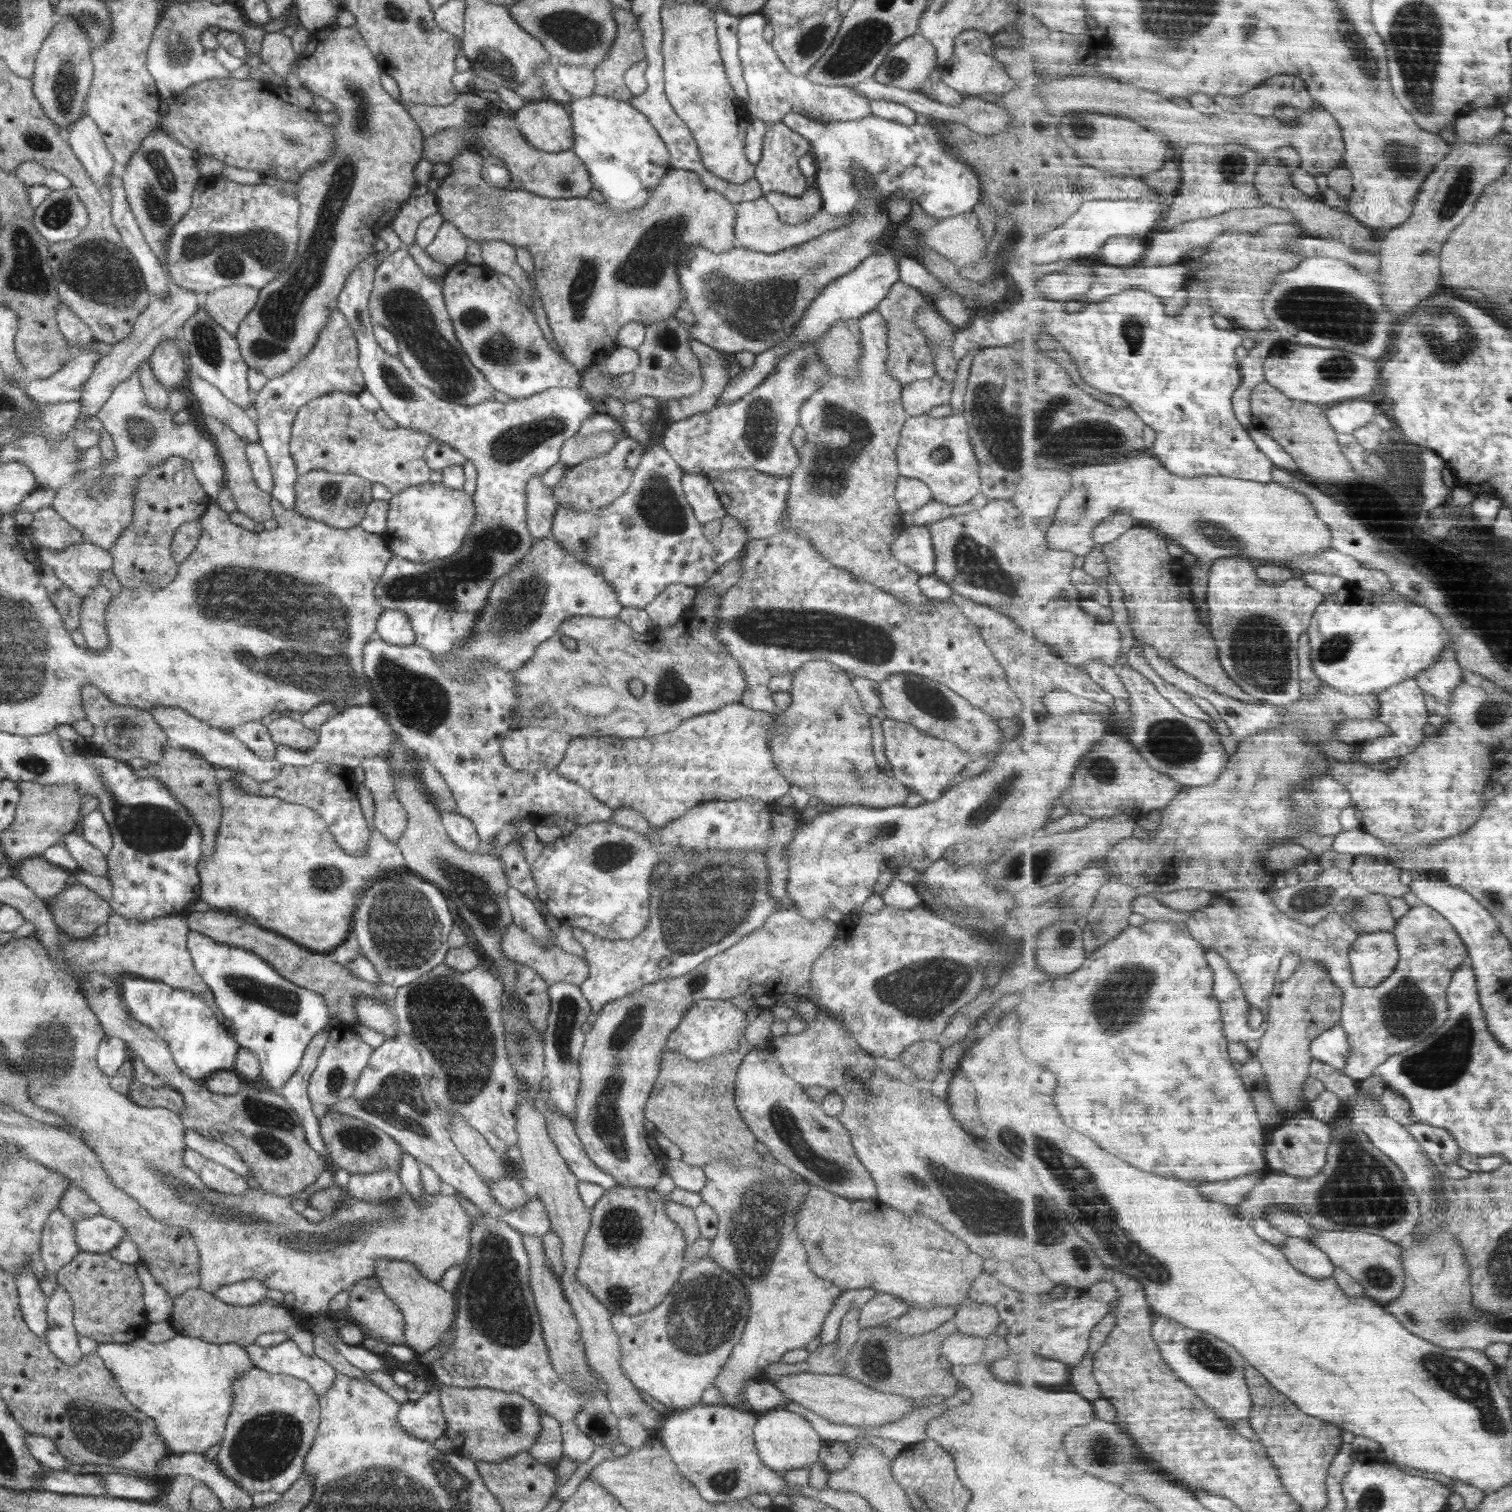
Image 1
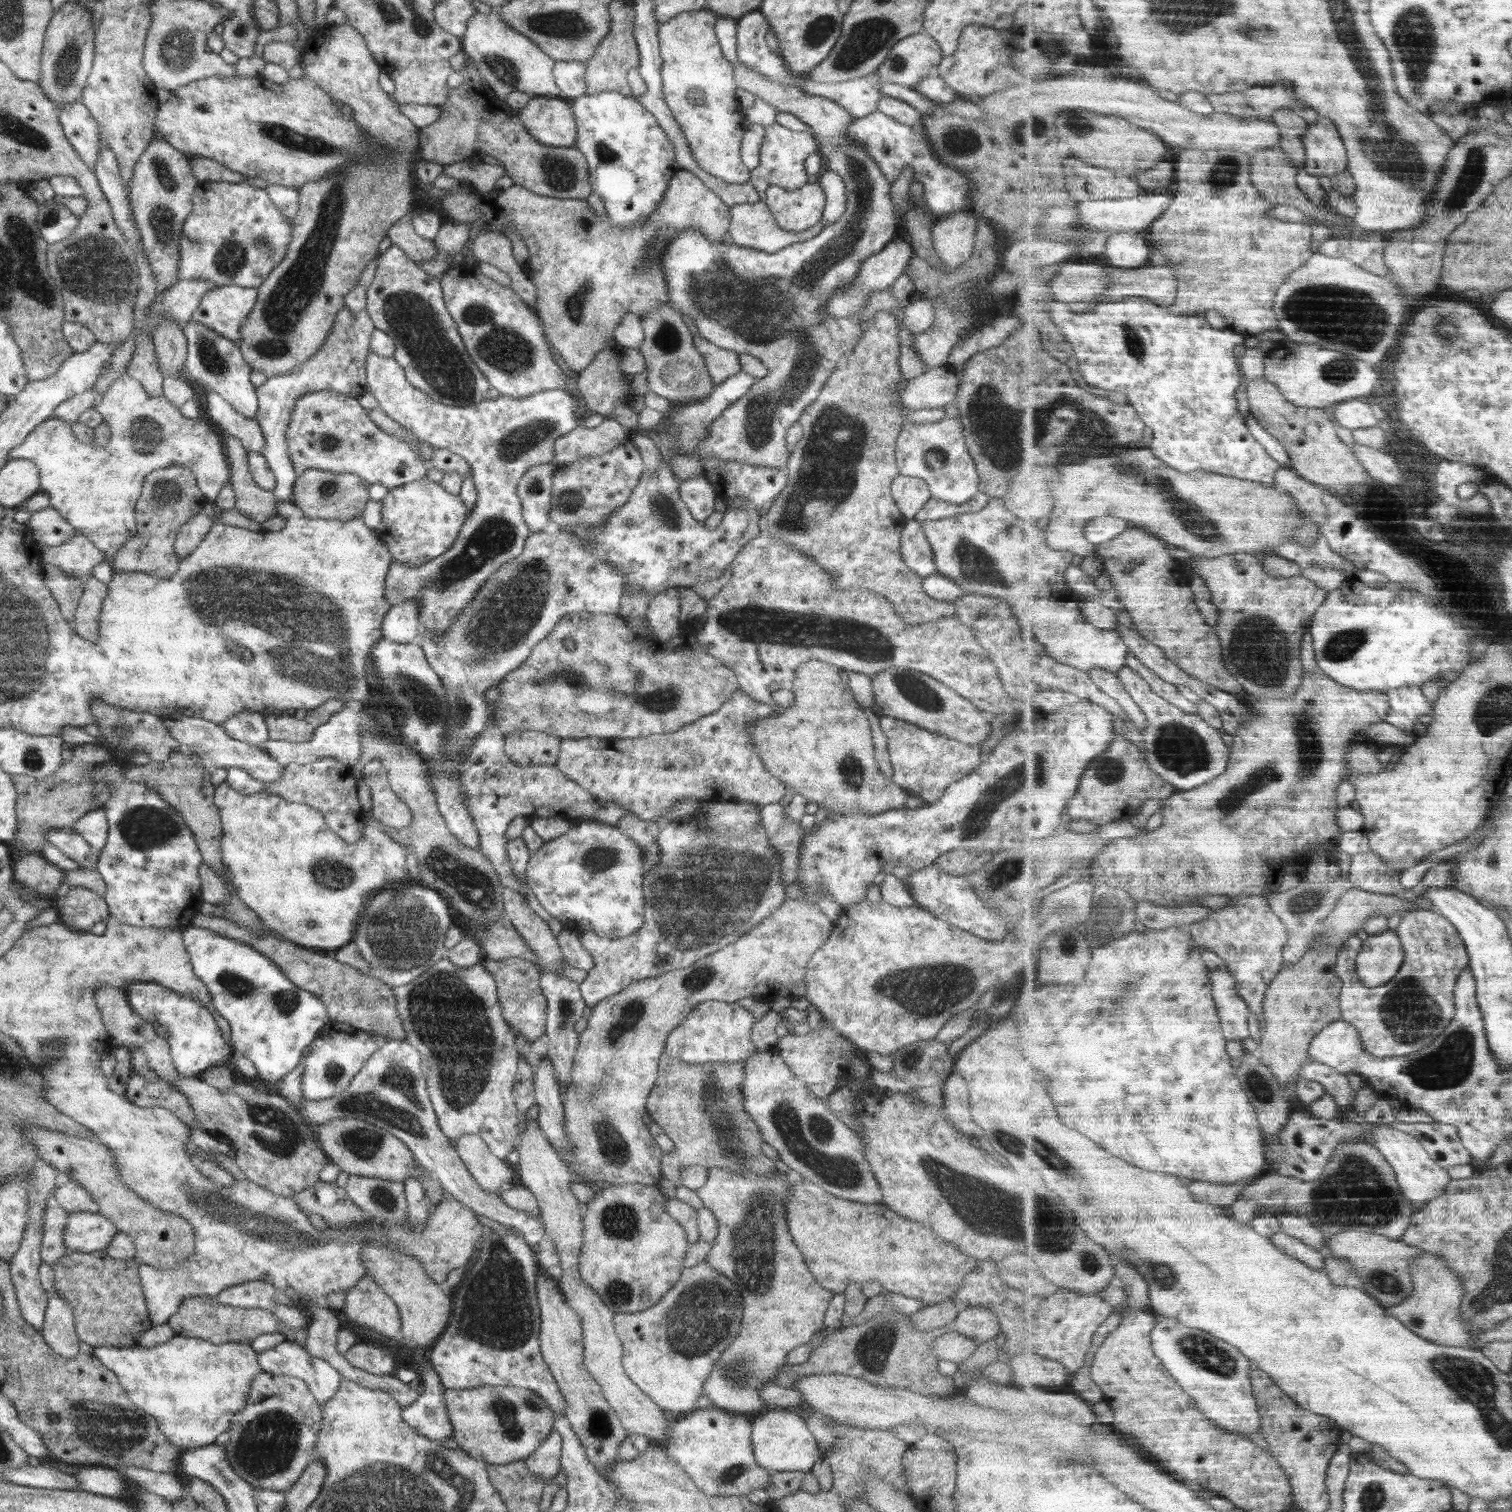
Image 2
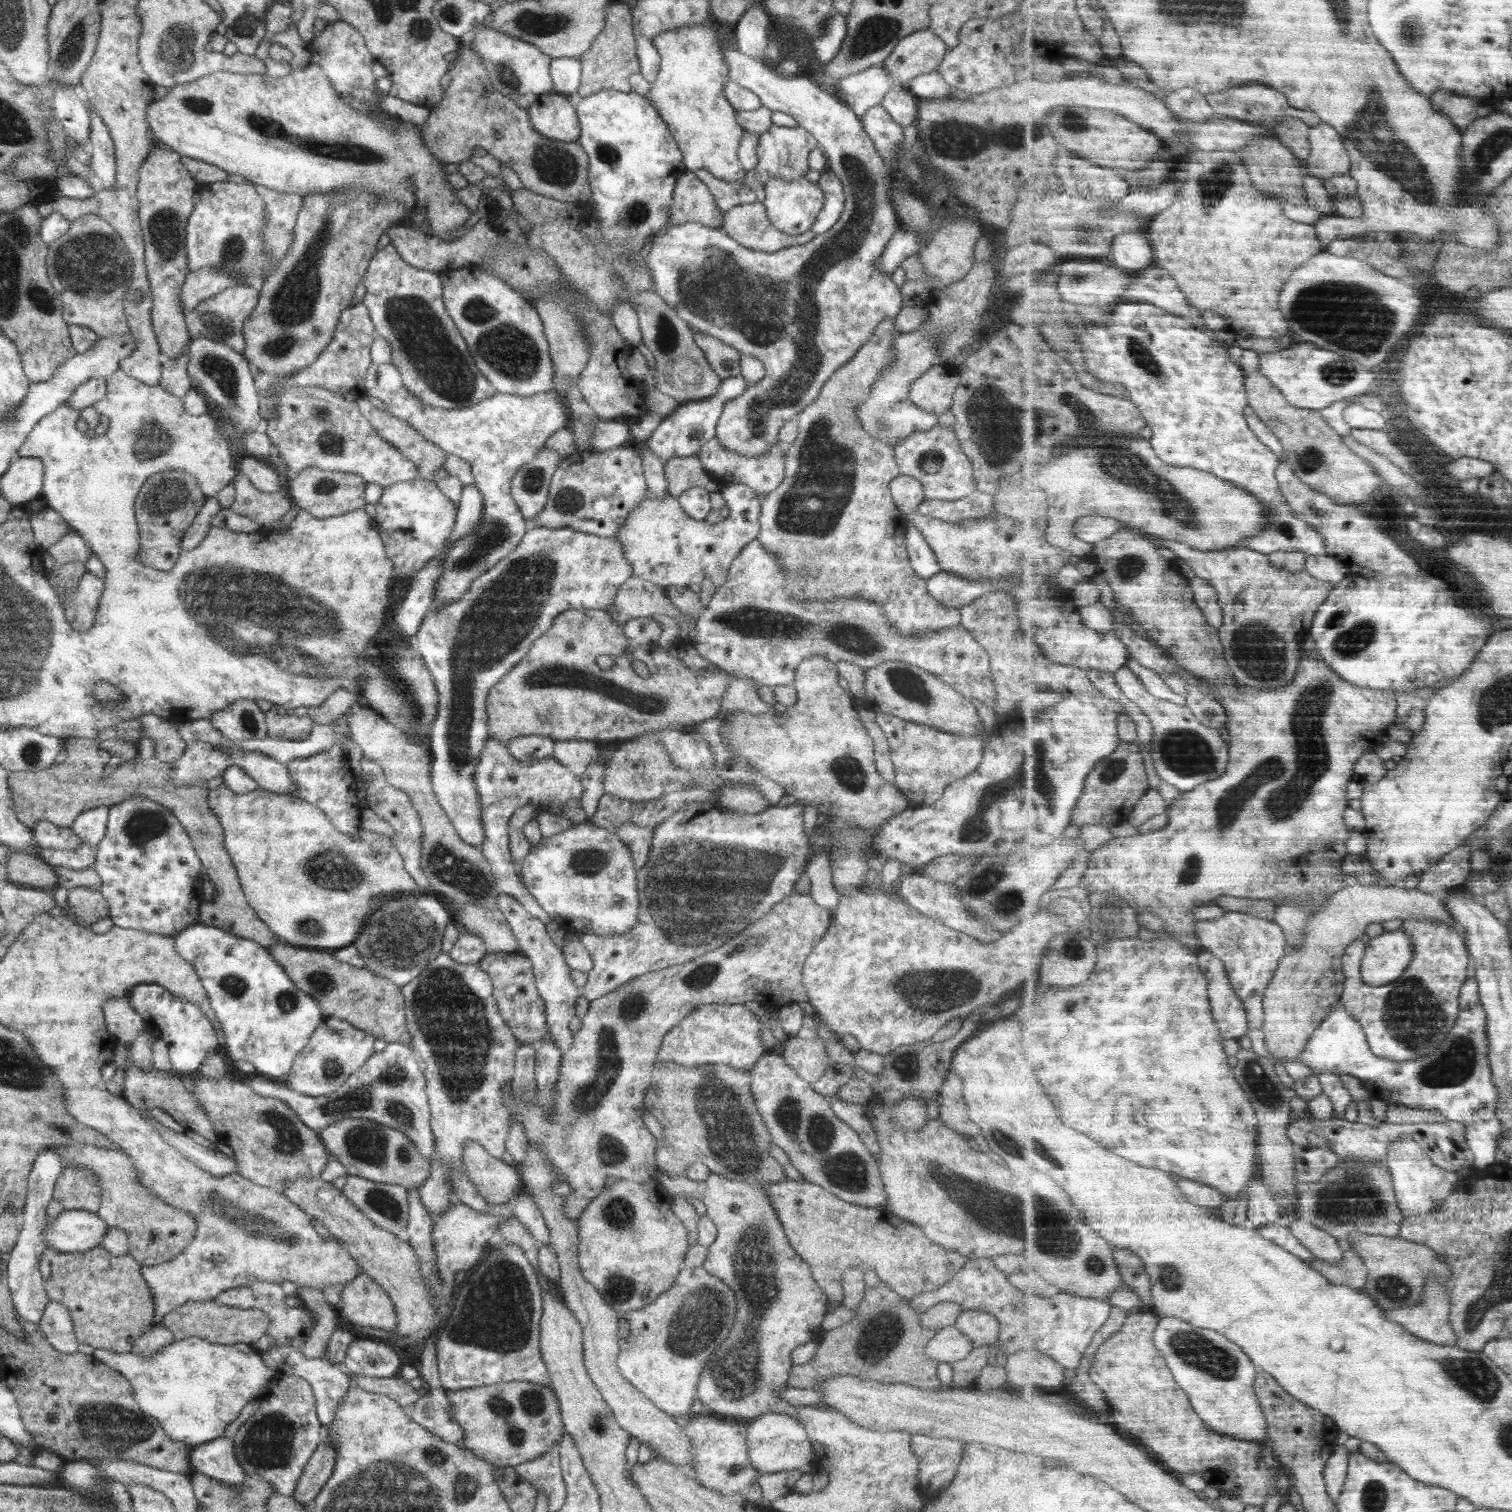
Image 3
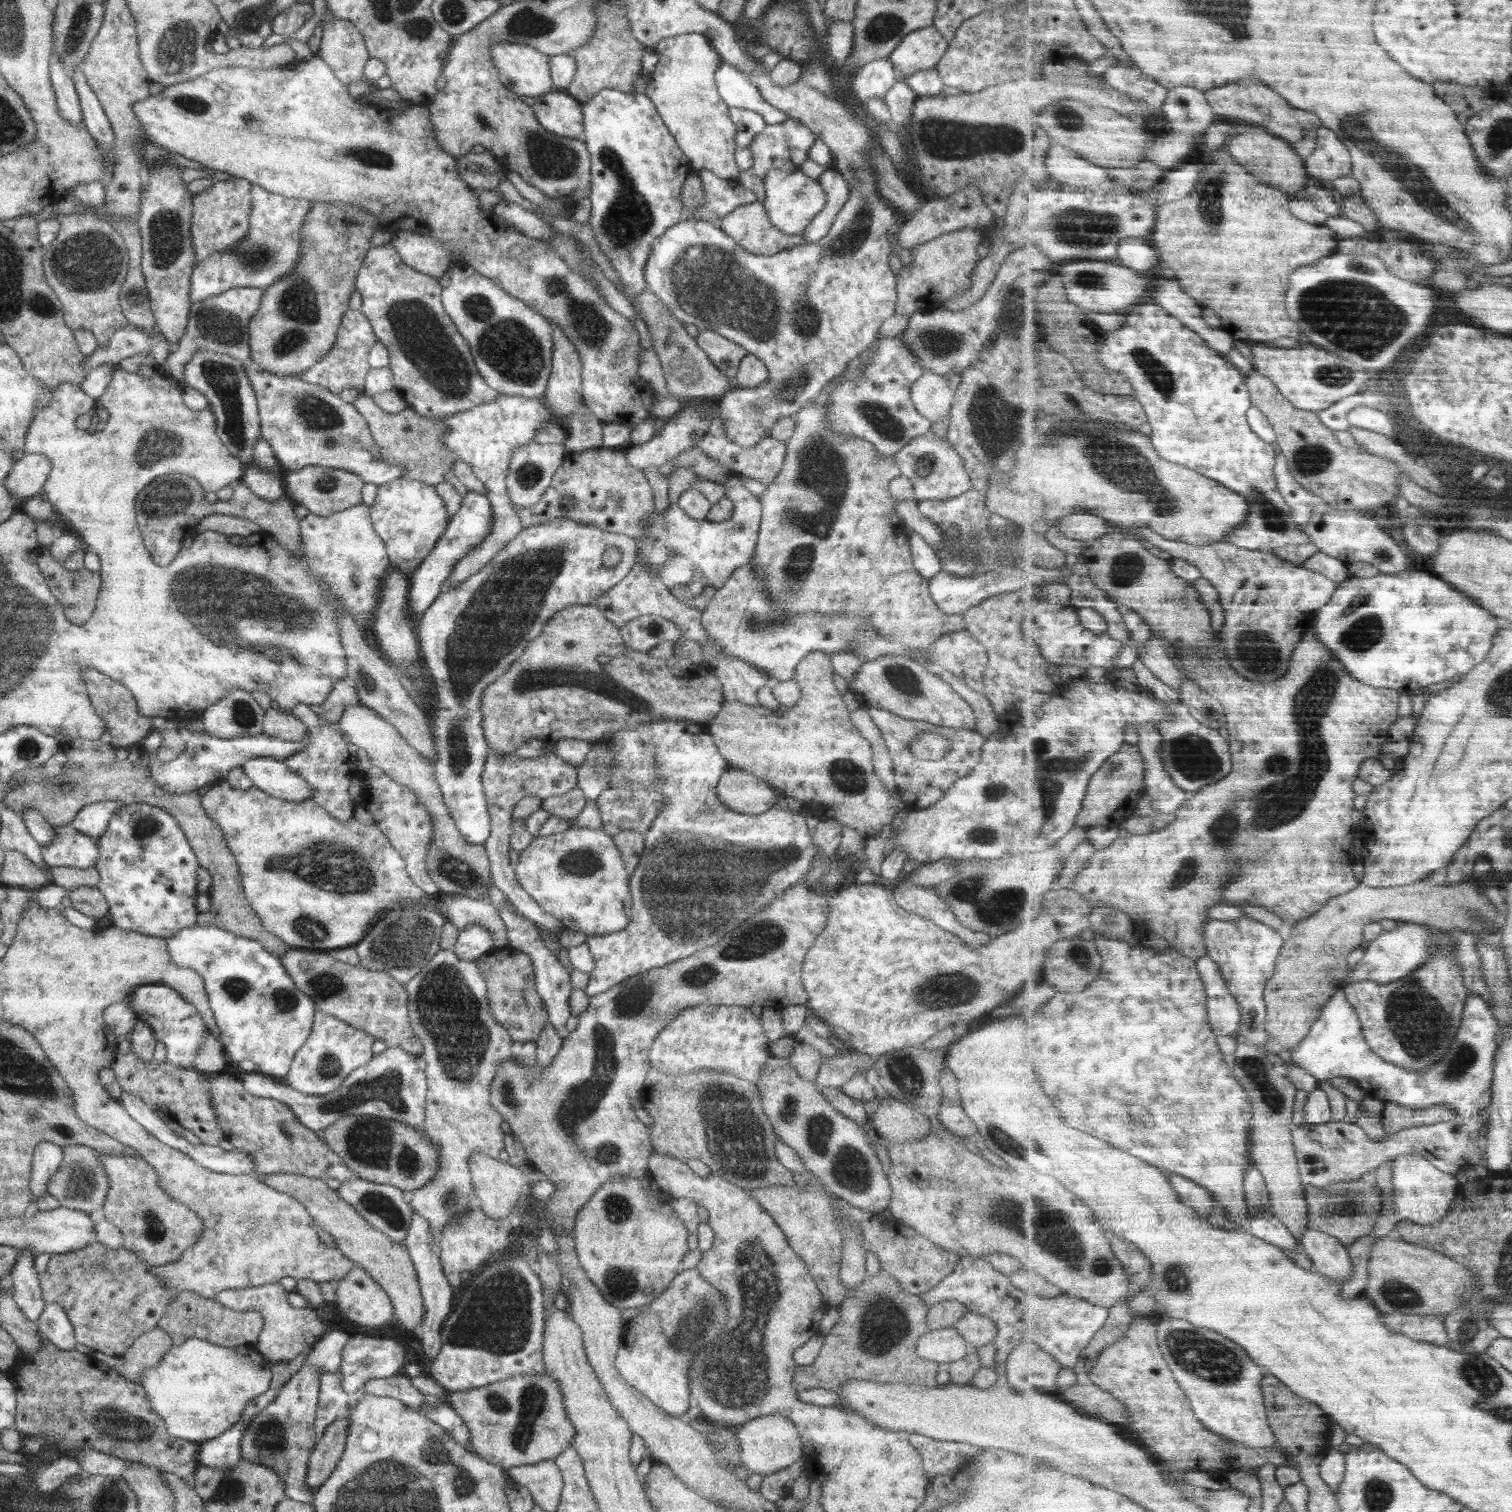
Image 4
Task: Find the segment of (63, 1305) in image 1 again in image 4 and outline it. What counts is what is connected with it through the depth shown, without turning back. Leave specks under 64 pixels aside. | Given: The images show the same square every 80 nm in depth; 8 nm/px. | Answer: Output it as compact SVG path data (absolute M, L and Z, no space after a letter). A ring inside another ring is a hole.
M46 1303L42 1315L37 1320L39 1332L60 1350L72 1350L77 1340L73 1324L66 1312L58 1304Z

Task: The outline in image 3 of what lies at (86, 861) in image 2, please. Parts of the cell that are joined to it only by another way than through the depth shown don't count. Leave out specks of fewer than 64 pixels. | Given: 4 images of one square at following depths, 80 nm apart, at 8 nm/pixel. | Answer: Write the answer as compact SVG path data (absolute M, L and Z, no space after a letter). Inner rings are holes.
M46 820L38 821L32 832L40 848L75 850L80 841L70 828L55 826Z

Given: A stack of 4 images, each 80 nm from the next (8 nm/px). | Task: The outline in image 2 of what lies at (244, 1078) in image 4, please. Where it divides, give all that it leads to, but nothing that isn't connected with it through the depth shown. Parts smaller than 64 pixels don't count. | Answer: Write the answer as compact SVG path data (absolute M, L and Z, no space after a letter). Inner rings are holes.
M402 1039L387 1040L384 1046L379 1046L368 1060L364 1063L363 1069L350 1081L350 1084L336 1096L325 1098L324 1100L301 1100L299 1104L300 1114L304 1115L309 1123L318 1126L332 1119L353 1118L363 1120L375 1126L379 1126L399 1138L413 1157L421 1166L422 1170L431 1173L434 1180L440 1183L442 1187L442 1201L446 1198L454 1198L461 1204L464 1204L474 1213L500 1222L504 1226L511 1226L512 1229L518 1231L523 1240L530 1246L536 1247L544 1238L543 1224L536 1218L514 1210L506 1205L499 1196L492 1194L490 1191L482 1190L478 1186L478 1182L472 1178L472 1173L468 1172L464 1167L462 1159L453 1147L451 1140L442 1132L439 1127L433 1104L429 1099L427 1091L427 1078L422 1070L423 1060L419 1050L414 1048L408 1041Z

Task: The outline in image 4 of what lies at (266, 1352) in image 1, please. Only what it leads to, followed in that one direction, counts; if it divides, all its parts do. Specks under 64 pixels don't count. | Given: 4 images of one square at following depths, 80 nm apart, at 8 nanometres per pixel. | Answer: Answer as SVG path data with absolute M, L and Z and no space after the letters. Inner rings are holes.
M340 1370L322 1373L319 1376L320 1390L315 1412L315 1433L317 1440L322 1438L326 1427L347 1410L350 1398L341 1385L343 1379Z

